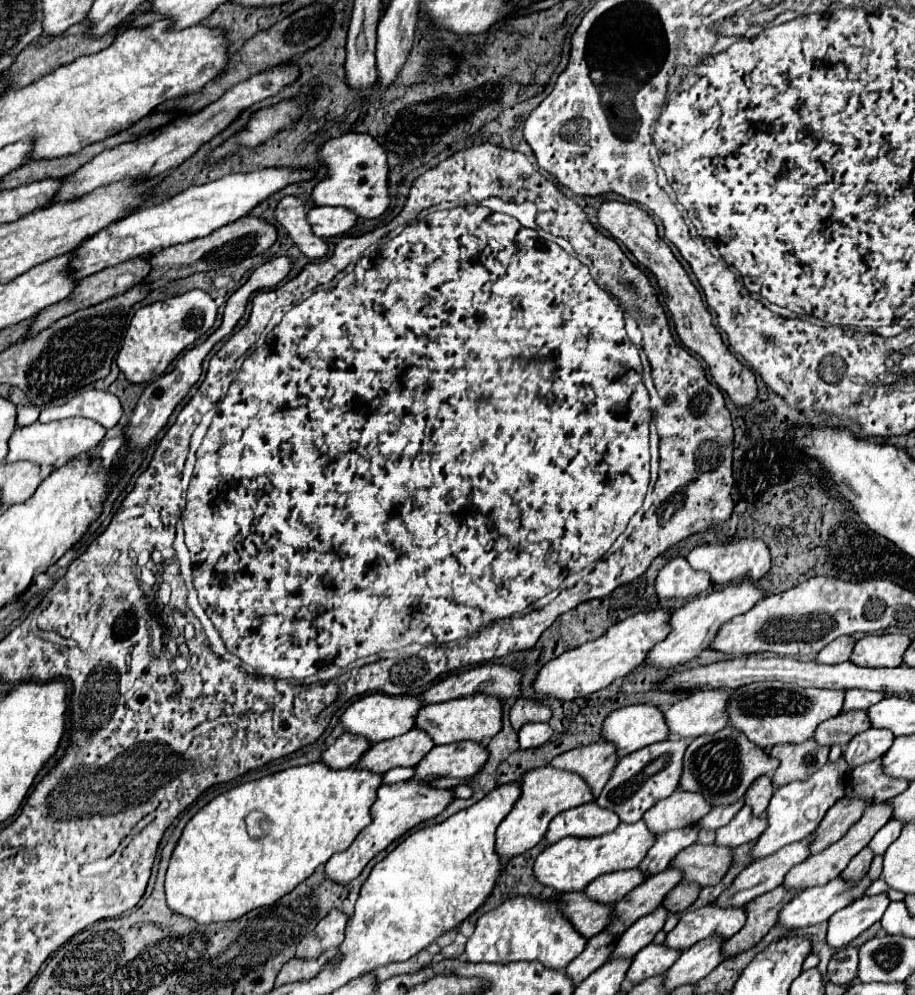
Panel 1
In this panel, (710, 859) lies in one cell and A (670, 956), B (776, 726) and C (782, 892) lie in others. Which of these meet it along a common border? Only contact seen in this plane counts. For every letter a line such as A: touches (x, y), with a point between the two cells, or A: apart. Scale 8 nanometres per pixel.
A: apart
B: apart
C: apart

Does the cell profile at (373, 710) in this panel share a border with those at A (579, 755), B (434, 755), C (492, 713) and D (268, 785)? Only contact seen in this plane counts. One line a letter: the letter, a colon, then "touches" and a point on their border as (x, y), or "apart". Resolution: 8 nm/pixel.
A: apart
B: apart
C: touches (417, 715)
D: apart

